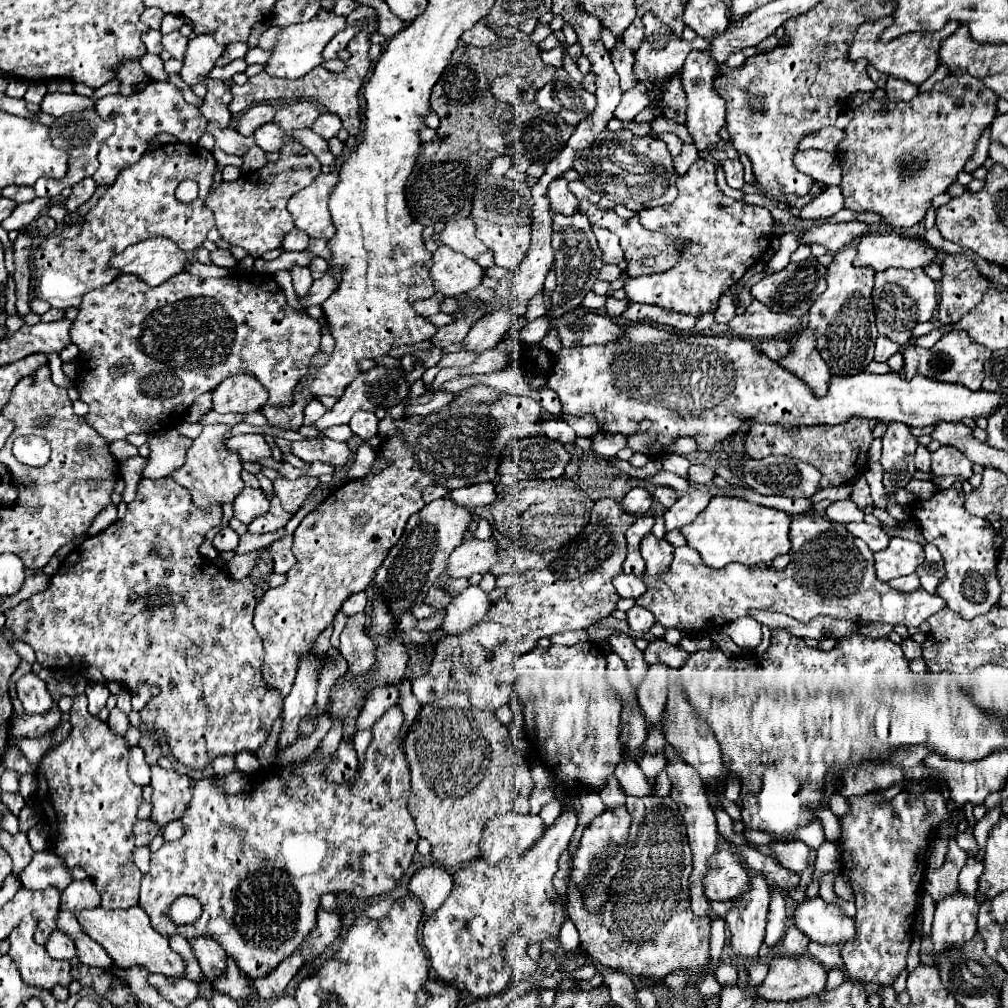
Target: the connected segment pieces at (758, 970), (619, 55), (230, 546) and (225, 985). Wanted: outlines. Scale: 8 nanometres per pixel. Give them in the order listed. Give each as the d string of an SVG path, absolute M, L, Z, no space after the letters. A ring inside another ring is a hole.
M754 963L747 969L747 974L749 978L748 989L760 985L763 979L765 979L768 972L768 966Z
M619 45L611 51L611 59L613 59L615 71L621 77L621 89L629 91L629 85L633 85L633 81L639 81L633 73L633 61L635 61L633 53L625 45Z
M223 527L215 539L213 539L213 545L219 549L219 551L235 551L237 549L237 543L239 543L239 535L231 529L231 527Z
M231 957L227 959L225 973L217 981L213 981L213 987L227 993L227 995L231 995L231 997L235 997L235 999L239 999L243 1007L251 1005L249 1003L249 995L251 995L249 993L251 991L249 981L241 975L241 969L235 965L235 961L231 961Z

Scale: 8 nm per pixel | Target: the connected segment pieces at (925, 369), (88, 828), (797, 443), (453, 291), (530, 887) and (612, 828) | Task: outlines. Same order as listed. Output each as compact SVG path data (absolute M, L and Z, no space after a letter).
M949 331L945 333L935 347L931 349L923 349L923 347L905 347L903 349L903 373L905 377L915 377L915 375L923 375L923 377L931 377L937 381L951 381L951 383L961 383L969 389L981 389L985 371L983 371L983 363L987 361L987 357L991 355L989 349L985 349L983 345L975 345L975 341L969 341L967 333L961 331Z
M77 695L73 699L71 709L71 733L65 741L57 743L51 751L43 755L37 767L37 791L35 791L35 807L51 825L53 831L53 849L65 861L65 865L81 867L87 871L89 879L95 883L101 893L101 905L105 909L127 909L137 905L139 901L139 881L141 871L133 863L135 851L135 835L133 825L137 823L137 809L143 803L143 789L135 785L129 777L129 745L125 737L119 737L111 731L107 721L89 715L85 695Z
M851 417L841 425L811 425L797 429L781 429L781 425L761 425L755 423L745 439L745 451L753 459L763 459L767 455L787 455L805 463L811 463L823 473L821 487L843 485L853 481L861 467L867 465L867 451L873 441L871 431L877 421L865 417Z
M439 245L439 249L433 253L431 277L435 289L445 297L455 297L459 293L475 289L481 283L481 279L473 279L473 273L477 269L477 261L467 259L463 253L457 253L447 245Z
M571 805L557 817L557 821L551 827L545 829L539 841L531 849L527 849L523 857L515 861L511 859L501 861L501 865L493 867L489 867L489 861L477 859L453 871L453 891L449 899L423 923L423 945L427 947L431 967L435 969L441 981L465 983L467 991L473 997L497 995L507 987L511 975L511 967L503 957L505 937L515 929L525 929L529 943L543 943L545 939L559 933L563 921L567 919L567 913L565 913L565 903L553 885L553 879L555 873L559 871L559 857L567 849L575 827L577 827L577 813Z
M625 807L619 809L607 809L601 815L597 815L591 825L583 831L579 849L573 859L573 881L581 887L583 899L589 911L597 911L599 905L607 899L607 889L611 887L613 877L617 871L621 871L621 861L625 857L625 841L627 841L627 829L631 825L631 817Z

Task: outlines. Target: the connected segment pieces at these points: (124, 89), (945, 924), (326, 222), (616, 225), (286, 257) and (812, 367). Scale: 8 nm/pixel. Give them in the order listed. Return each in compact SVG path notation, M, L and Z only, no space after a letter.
M139 59L119 63L117 79L121 83L121 91L119 91L121 95L131 95L131 93L135 93L137 89L143 89L149 83L147 75L143 73L143 69L139 65Z
M957 889L949 897L943 897L937 903L931 929L935 951L971 941L977 931L977 913L977 899L973 895L961 893L961 889Z
M331 171L327 175L321 173L309 187L297 191L289 199L287 209L295 219L295 227L305 231L309 237L331 239L337 231L327 207L329 193L333 191L335 183L337 183L337 171Z
M581 201L581 203L579 203L579 211L589 217L591 225L605 227L605 229L613 231L615 235L619 235L621 247L623 247L623 253L625 253L625 259L627 259L627 273L629 273L631 277L667 271L667 269L671 269L671 267L681 259L681 255L685 253L685 243L683 243L683 241L673 241L673 237L665 237L663 233L645 229L645 227L639 223L639 215L633 215L633 217L629 217L629 219L623 219L623 217L619 217L613 209L599 209L599 205L589 203L589 201Z
M307 249L300 251L285 251L278 258L265 261L262 258L257 258L253 265L253 271L257 273L270 273L273 274L279 270L290 270L293 265L308 266L313 255Z
M809 329L795 333L795 337L791 339L791 345L793 345L793 353L783 357L779 365L789 373L793 373L797 379L805 381L805 385L811 387L815 397L823 397L829 389L831 369L815 349L813 333Z

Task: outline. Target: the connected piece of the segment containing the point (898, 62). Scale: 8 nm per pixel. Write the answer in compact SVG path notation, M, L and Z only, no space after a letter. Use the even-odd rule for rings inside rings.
M890 16L875 19L875 21L869 21L869 23L863 23L857 33L855 33L855 39L849 47L849 59L851 61L857 61L857 59L867 59L869 65L873 65L875 69L879 69L881 73L889 75L889 77L895 77L895 79L903 79L903 81L909 81L913 85L921 85L923 81L927 81L933 71L937 69L937 51L939 51L939 43L949 37L957 27L959 27L959 21L951 21L947 23L943 29L935 31L935 33L905 33L905 35L899 35L895 37L893 41L889 43L883 43L879 41L879 33L885 29L885 27L891 26L893 18Z

